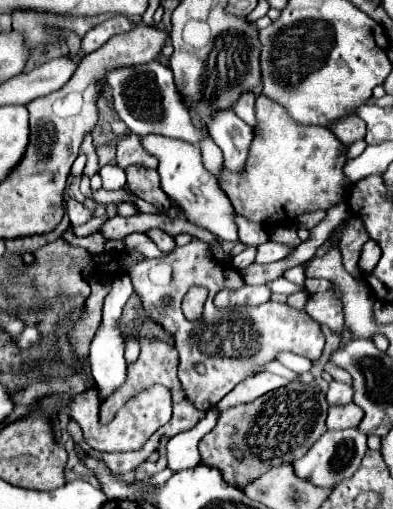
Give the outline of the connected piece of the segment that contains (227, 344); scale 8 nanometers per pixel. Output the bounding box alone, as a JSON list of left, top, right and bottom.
[129,238,325,408]

